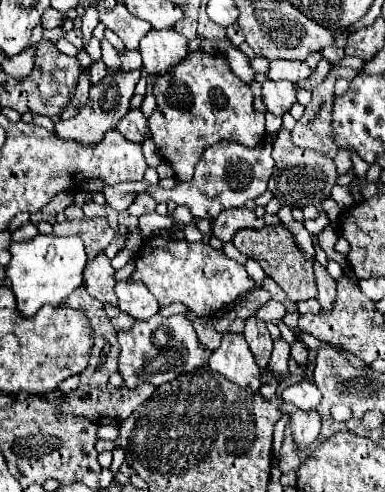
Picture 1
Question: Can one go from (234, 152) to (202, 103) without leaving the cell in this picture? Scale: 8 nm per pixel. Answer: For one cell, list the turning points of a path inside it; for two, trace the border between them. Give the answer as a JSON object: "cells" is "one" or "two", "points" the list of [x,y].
{"cells":"two","points":[[208,148],[211,147],[211,145],[215,145],[215,143],[218,143],[222,140],[236,141],[237,143],[241,143],[241,145],[253,147]]}

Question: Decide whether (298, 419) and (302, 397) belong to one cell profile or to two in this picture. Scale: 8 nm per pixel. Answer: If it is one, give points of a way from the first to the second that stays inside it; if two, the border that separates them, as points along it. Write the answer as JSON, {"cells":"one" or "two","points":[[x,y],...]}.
{"cells":"two","points":[[283,401],[295,404],[297,405],[297,407],[299,407],[299,409],[303,409],[303,411],[310,411],[311,409],[317,408]]}

